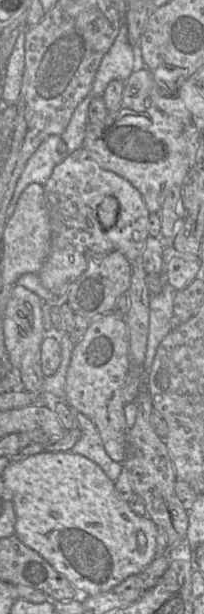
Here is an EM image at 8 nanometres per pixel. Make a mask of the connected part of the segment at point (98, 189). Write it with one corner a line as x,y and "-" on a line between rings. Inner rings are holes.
84,147
68,155
54,168
44,186
44,191
50,219
51,244
49,254
37,274
42,285
51,293
59,297
66,296
70,287
87,270
91,261
101,259
111,252
121,252
131,264
140,258
149,237
150,214
141,193
125,178
100,167
-
106,196
116,198
119,205
117,221
109,229
100,224
97,216
97,207

